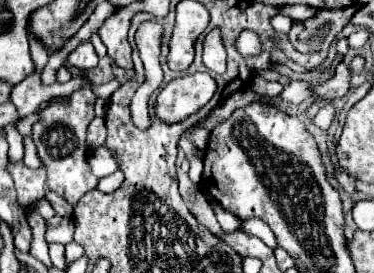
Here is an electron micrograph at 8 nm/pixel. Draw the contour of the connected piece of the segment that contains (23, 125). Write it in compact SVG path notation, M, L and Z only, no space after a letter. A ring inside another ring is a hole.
M50 101L43 102L33 114L30 114L29 116L23 118L23 120L19 120L17 122L17 130L19 130L21 135L31 135L33 124L35 124L35 122L37 122L37 120L39 119L39 111L47 107L49 103Z

